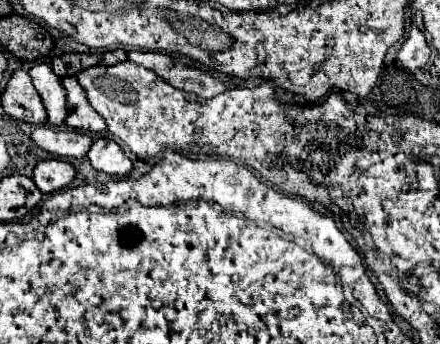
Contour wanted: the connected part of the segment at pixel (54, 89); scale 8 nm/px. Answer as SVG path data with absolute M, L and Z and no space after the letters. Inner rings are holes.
M48 63L34 65L30 69L30 77L48 109L48 125L64 125L68 115L68 103L62 77L58 77Z

